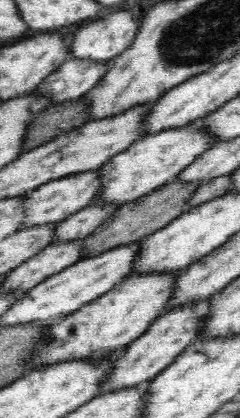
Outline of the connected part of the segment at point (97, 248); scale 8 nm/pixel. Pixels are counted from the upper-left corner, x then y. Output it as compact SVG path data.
M175 179L143 195L138 201L128 202L118 207L110 219L106 219L100 227L96 227L90 235L82 239L82 245L80 245L82 249L79 255L82 258L94 257L122 245L141 242L156 230L166 227L166 224L186 211L187 203L198 186L196 182L178 182Z

